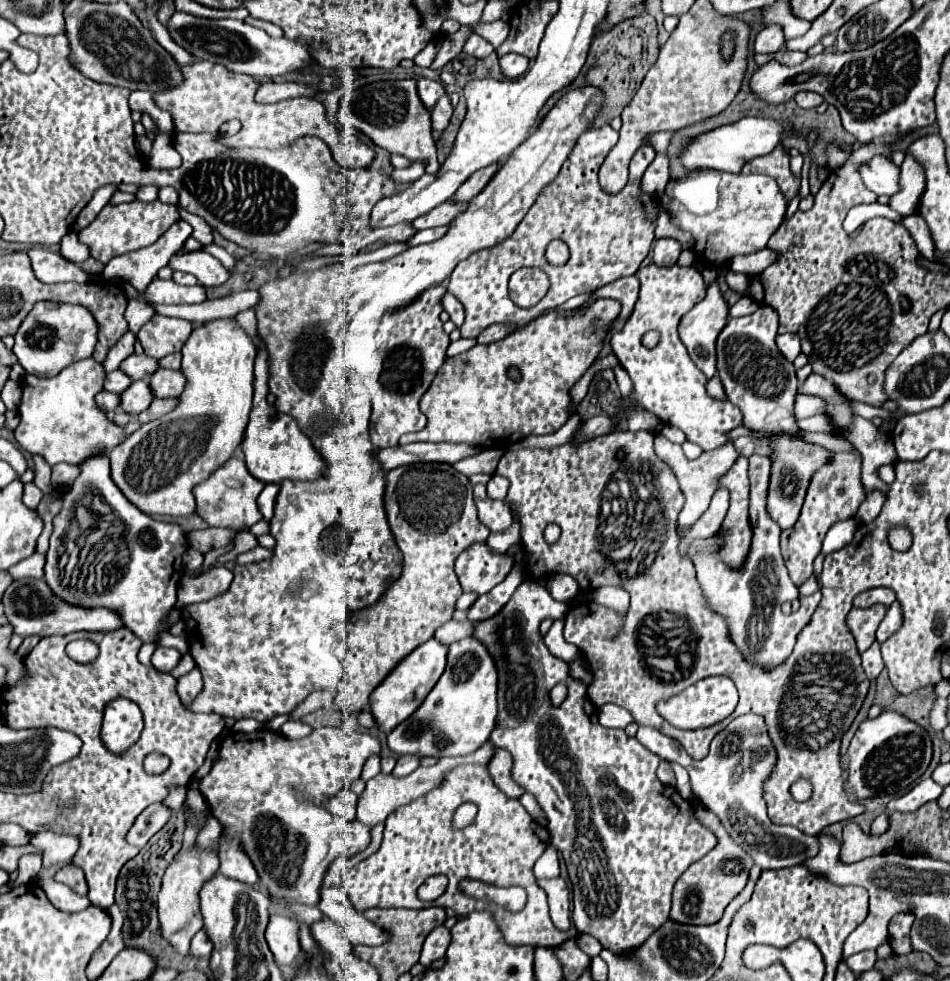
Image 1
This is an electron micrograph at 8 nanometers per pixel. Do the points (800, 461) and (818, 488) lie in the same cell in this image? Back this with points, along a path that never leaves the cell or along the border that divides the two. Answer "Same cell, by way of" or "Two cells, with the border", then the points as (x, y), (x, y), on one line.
Two cells, with the border (782, 530), (793, 528), (794, 522), (798, 521), (812, 472), (827, 465), (832, 453)

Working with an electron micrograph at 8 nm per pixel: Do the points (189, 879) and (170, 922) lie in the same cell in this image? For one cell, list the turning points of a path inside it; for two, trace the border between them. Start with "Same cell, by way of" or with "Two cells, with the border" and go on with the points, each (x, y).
Same cell, by way of (181, 901)

